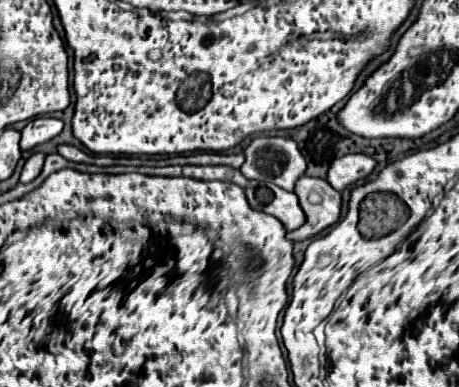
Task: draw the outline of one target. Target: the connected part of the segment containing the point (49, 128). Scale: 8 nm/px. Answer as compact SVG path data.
M35 118L21 132L21 150L31 150L61 134L63 122L57 118Z

